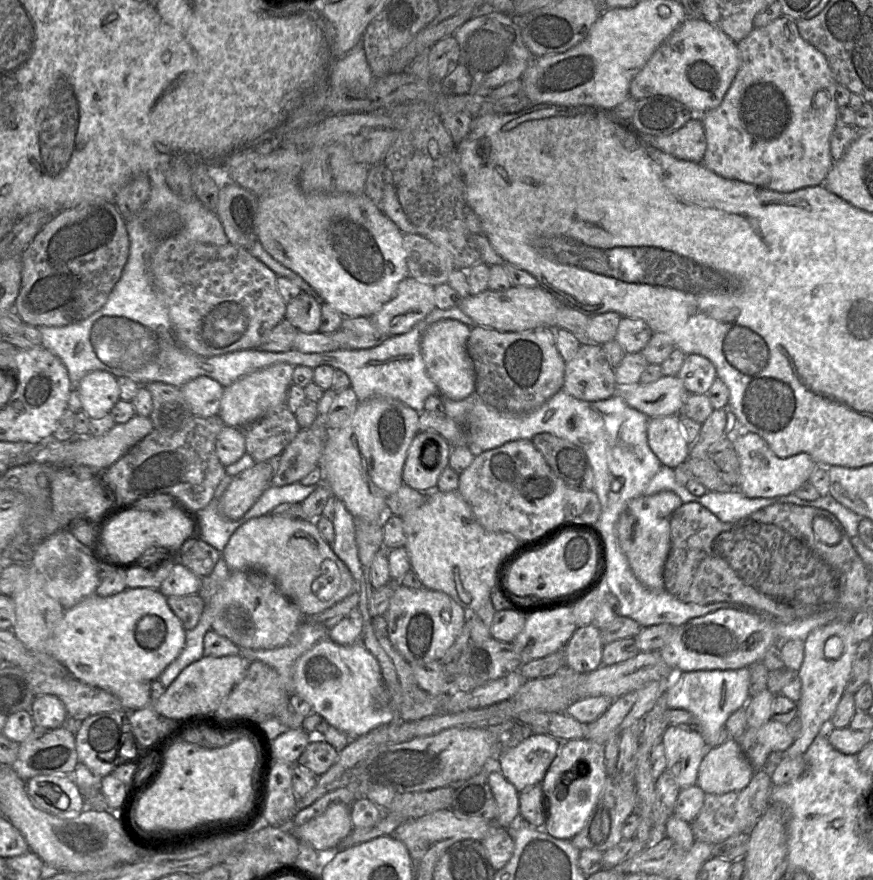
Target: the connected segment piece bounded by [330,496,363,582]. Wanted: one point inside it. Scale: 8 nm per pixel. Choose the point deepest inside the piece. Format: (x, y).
(344, 545)

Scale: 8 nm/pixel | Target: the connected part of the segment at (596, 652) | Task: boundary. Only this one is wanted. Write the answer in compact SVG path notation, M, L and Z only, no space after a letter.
M593 624L577 627L563 648L566 665L578 673L590 673L602 665L603 642Z

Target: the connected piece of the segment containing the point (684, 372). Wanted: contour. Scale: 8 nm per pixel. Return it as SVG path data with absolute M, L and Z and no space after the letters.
M699 354L687 355L677 376L693 394L707 394L717 378L714 365Z

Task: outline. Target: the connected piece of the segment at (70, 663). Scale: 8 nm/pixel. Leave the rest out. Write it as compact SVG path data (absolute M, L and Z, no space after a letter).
M132 588L108 597L96 594L64 611L46 641L46 652L61 663L82 683L115 695L127 712L139 710L150 703L150 689L166 667L180 654L185 645L185 629L157 589Z

